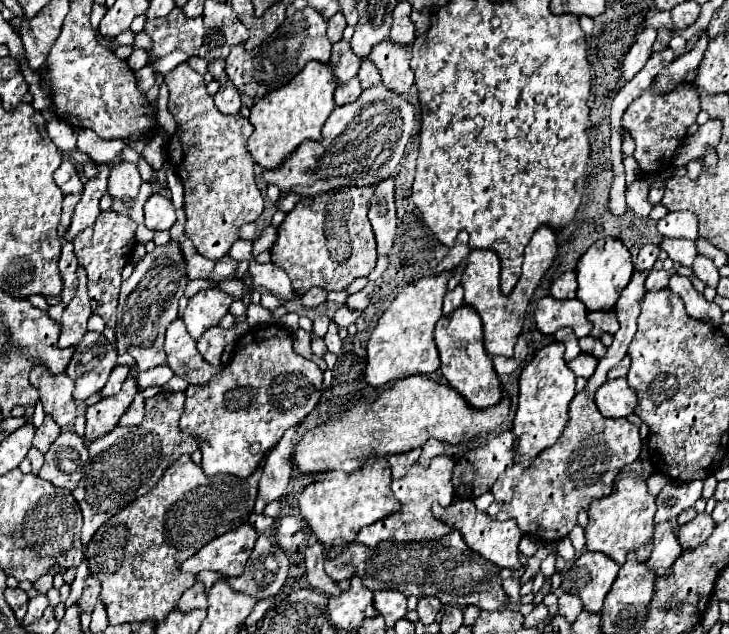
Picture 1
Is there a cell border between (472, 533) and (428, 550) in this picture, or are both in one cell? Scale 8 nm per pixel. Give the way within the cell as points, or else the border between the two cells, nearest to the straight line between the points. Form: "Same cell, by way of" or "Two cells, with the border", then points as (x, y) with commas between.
Two cells, with the border (452, 530), (461, 532), (467, 547), (471, 551), (478, 553), (487, 561), (491, 561), (491, 563), (501, 568)

